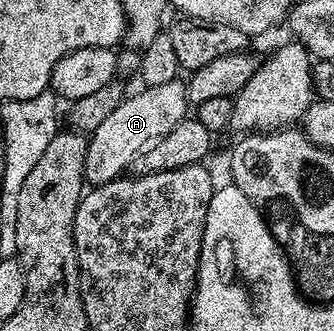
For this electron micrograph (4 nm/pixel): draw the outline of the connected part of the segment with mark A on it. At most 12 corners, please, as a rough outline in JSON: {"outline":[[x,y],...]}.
{"outline":[[187,82],[139,88],[89,134],[91,186],[117,181],[188,115]]}

